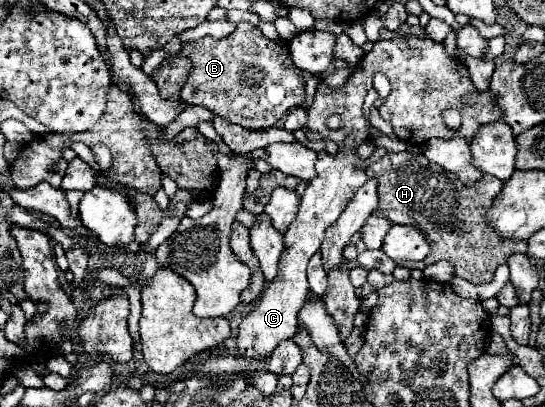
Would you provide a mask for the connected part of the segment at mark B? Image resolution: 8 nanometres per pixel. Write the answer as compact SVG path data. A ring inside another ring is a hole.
M237 23L235 31L223 39L215 37L201 37L199 41L185 43L181 49L183 57L189 57L193 67L189 71L189 79L181 89L181 101L187 105L205 105L215 115L225 117L231 123L237 123L245 129L261 129L273 127L281 121L293 107L305 101L305 79L297 73L295 65L291 63L287 43L267 39L255 25L251 23Z

